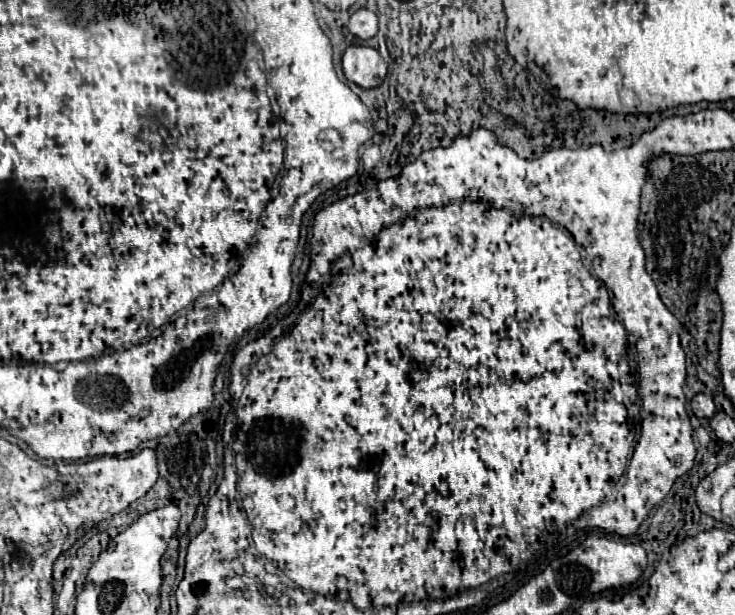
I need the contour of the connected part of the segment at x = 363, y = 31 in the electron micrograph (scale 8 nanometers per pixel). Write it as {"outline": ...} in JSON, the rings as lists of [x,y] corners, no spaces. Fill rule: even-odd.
{"outline":[[[357,9],[349,19],[349,31],[359,39],[371,39],[377,33],[377,15],[369,9]]]}

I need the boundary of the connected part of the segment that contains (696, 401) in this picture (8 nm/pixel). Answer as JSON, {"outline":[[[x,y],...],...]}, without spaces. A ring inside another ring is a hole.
{"outline":[[[699,393],[699,395],[693,397],[691,409],[693,409],[693,413],[695,413],[699,419],[701,419],[701,417],[713,417],[713,413],[715,413],[713,399],[707,397],[707,395],[703,395],[703,393]]]}

